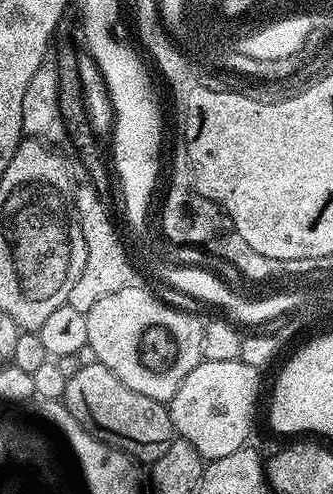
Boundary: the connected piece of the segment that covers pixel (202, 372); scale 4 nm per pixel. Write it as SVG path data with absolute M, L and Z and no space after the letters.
M241 358L235 360L202 360L195 368L191 368L187 380L179 384L175 396L170 398L167 405L169 415L173 418L176 433L182 439L192 442L200 451L202 458L212 460L231 456L231 452L242 449L253 430L253 417L257 414L257 397L261 394L261 374L251 364Z

